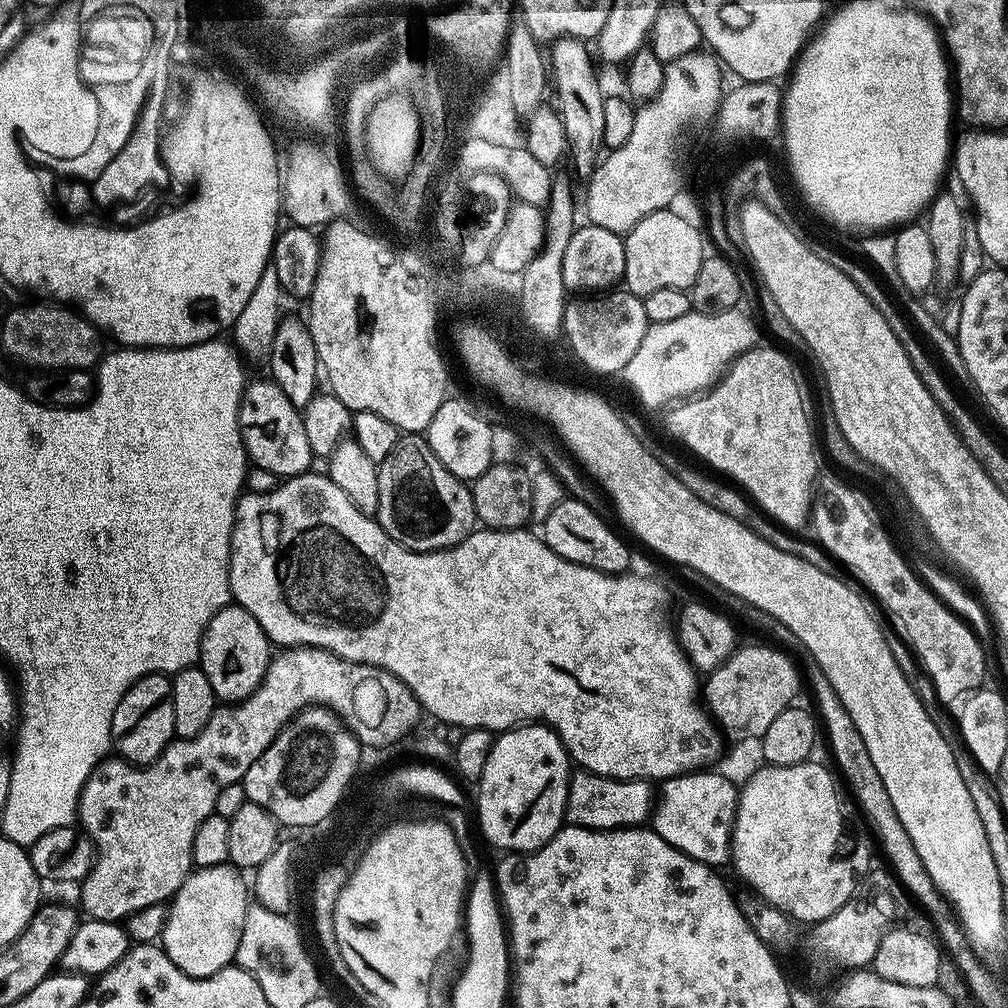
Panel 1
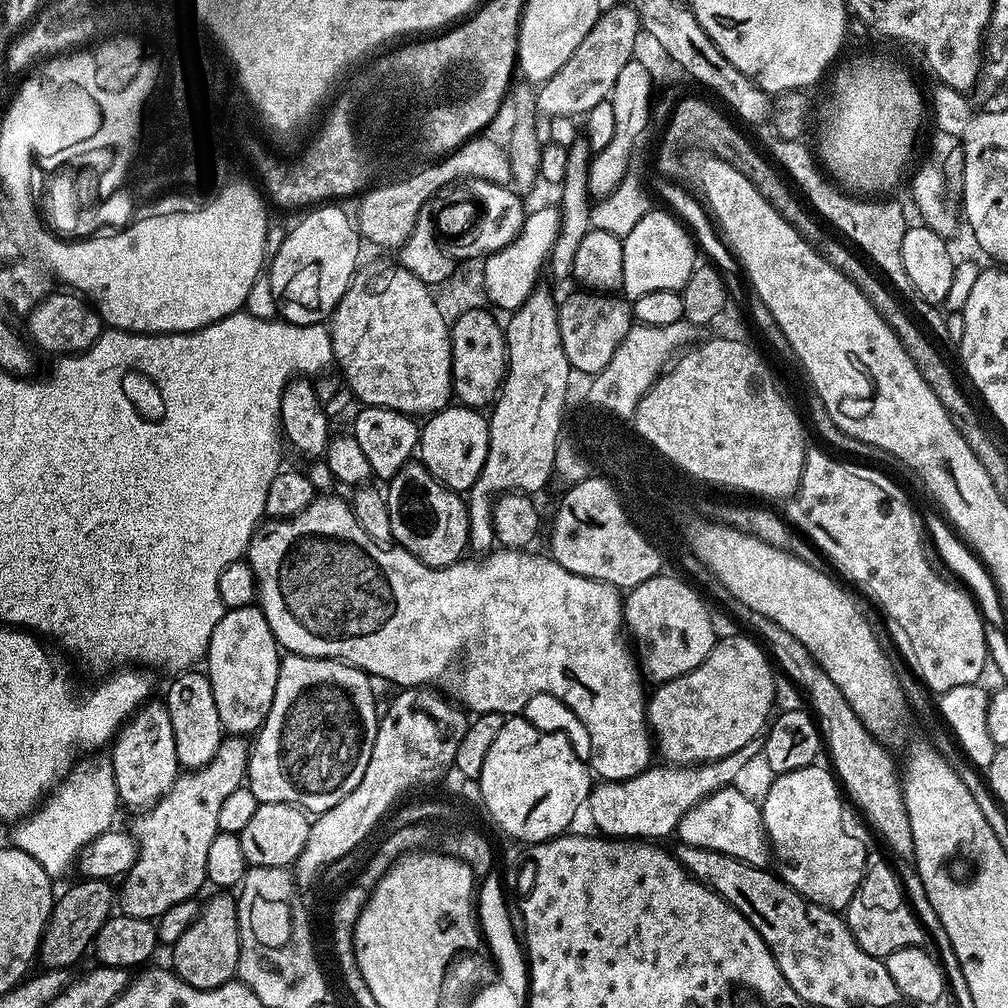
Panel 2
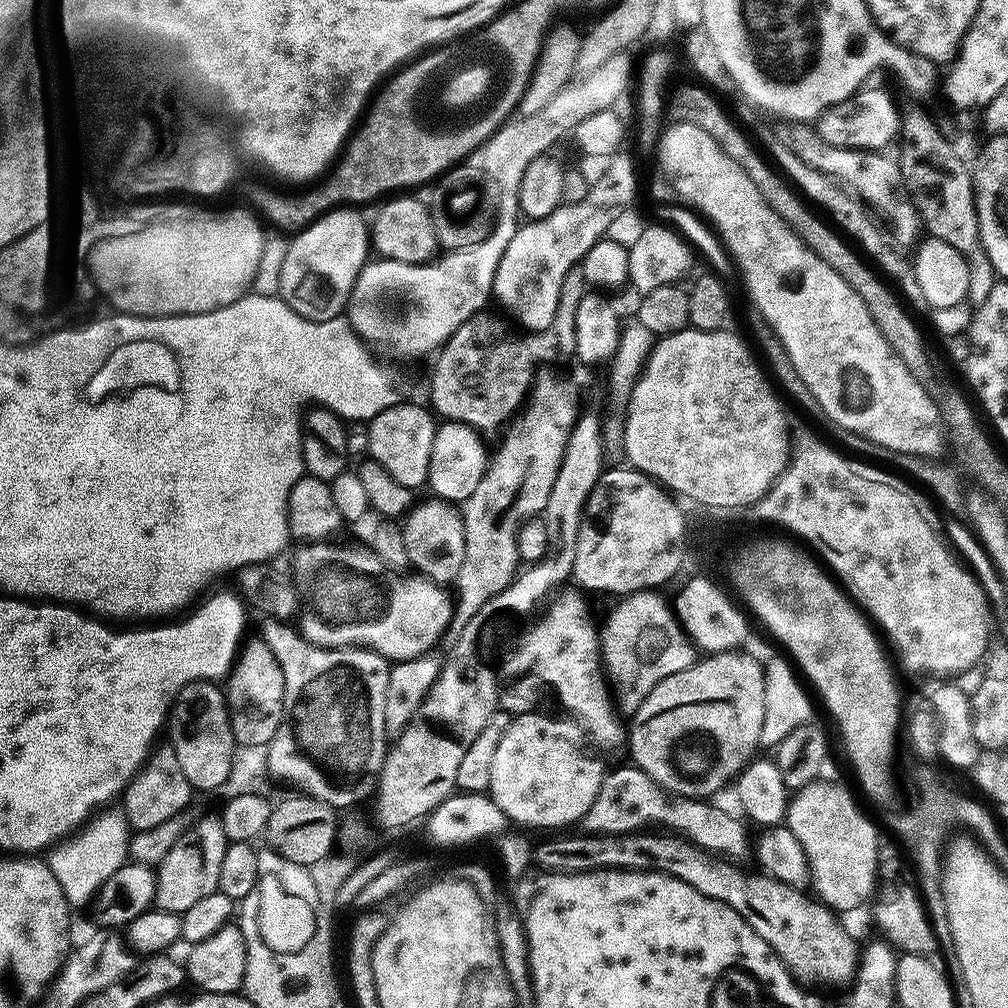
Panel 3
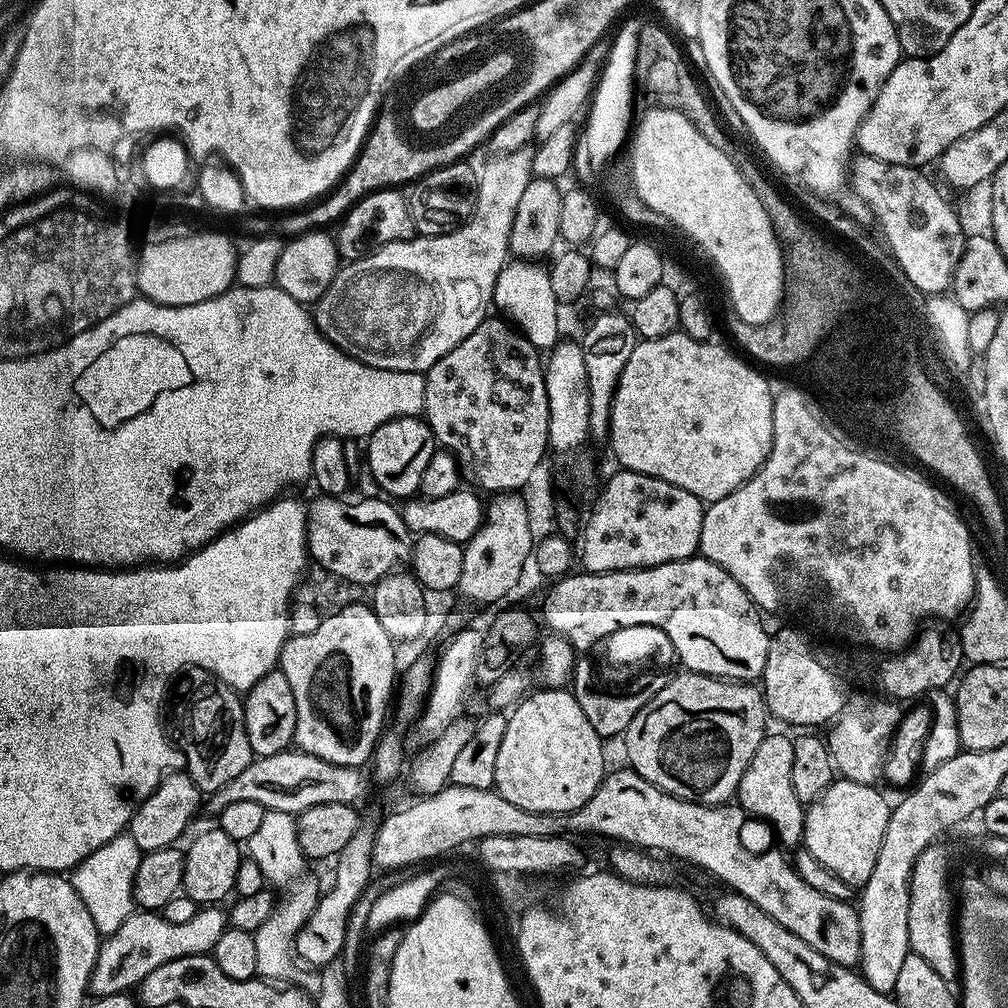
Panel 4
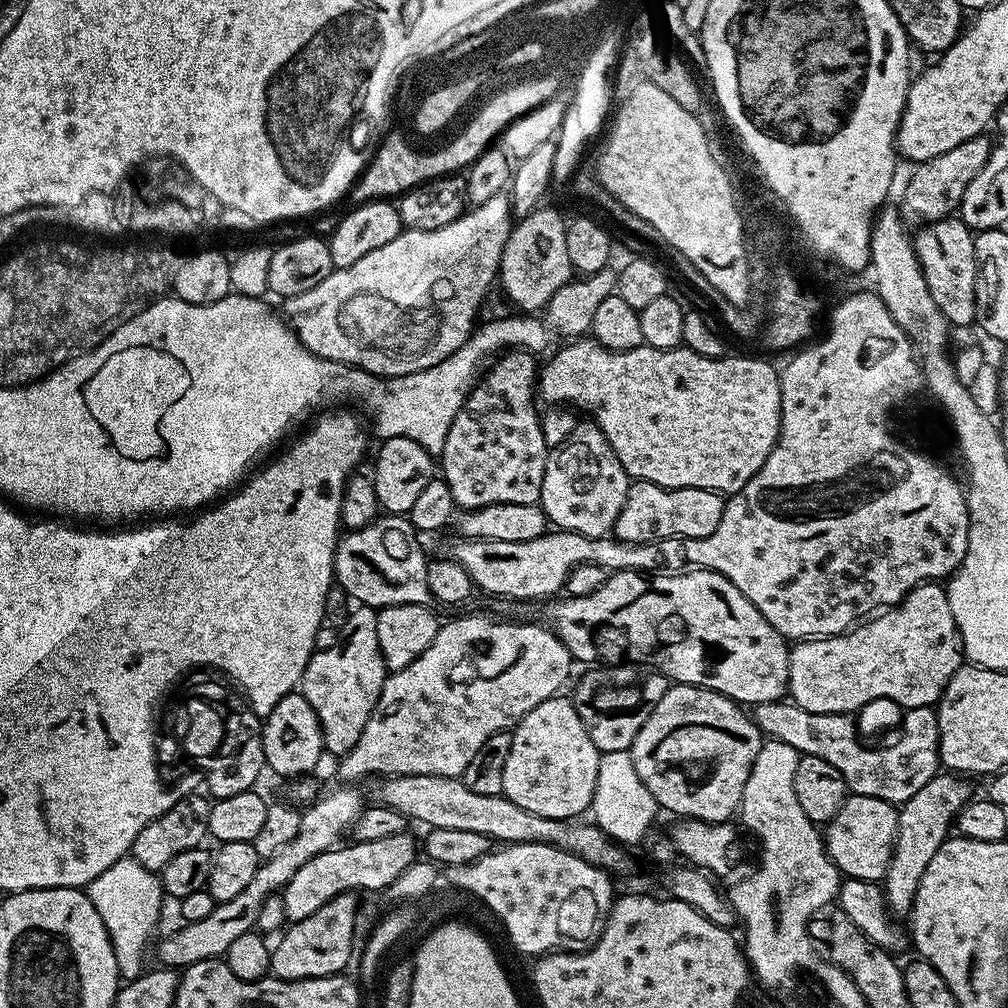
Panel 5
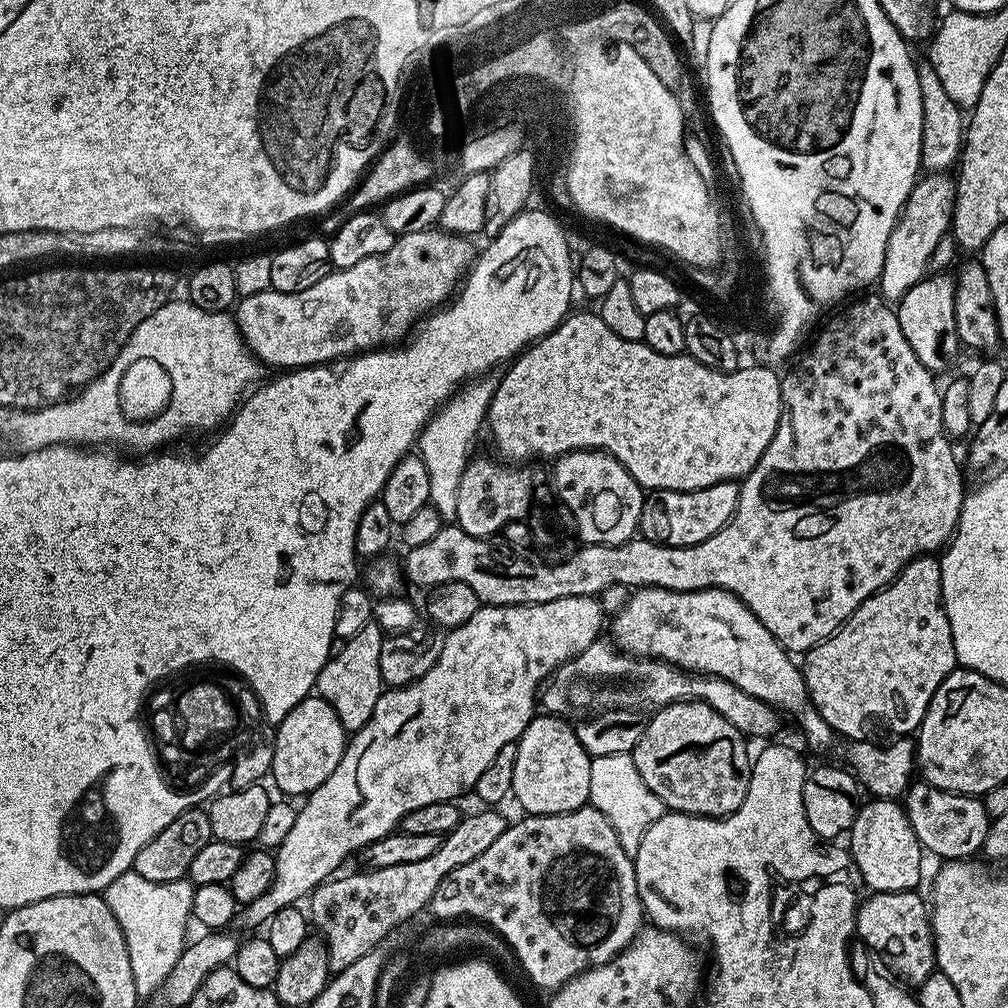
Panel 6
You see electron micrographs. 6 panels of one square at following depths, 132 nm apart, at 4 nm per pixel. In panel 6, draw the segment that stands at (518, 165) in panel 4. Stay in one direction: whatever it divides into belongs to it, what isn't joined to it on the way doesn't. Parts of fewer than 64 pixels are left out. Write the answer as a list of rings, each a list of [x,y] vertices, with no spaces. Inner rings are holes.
[[[443,230],[407,232],[405,236],[397,236],[394,246],[390,246],[388,253],[378,254],[374,258],[362,258],[362,262],[358,262],[358,266],[333,270],[329,272],[326,278],[322,278],[322,282],[314,282],[314,286],[310,286],[310,290],[302,290],[301,292],[269,290],[243,297],[234,308],[236,326],[240,329],[240,336],[244,339],[244,345],[256,355],[256,359],[260,361],[261,365],[268,367],[269,364],[272,368],[280,368],[276,370],[295,370],[297,368],[310,368],[321,364],[331,364],[349,356],[359,356],[361,352],[375,352],[387,349],[389,346],[399,345],[403,341],[400,339],[404,335],[407,337],[423,321],[425,316],[447,304],[457,289],[459,289],[468,269],[474,263],[474,251],[472,252],[472,248],[468,244],[471,243],[465,237],[454,236],[452,233]]]

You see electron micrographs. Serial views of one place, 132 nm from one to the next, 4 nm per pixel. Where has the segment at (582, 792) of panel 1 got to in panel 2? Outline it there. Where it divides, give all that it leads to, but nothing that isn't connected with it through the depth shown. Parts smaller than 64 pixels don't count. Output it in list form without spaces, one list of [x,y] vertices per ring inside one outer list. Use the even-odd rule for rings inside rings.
[[[743,748],[726,758],[699,765],[658,764],[626,780],[599,781],[588,793],[586,812],[602,836],[613,839],[659,840],[673,835],[682,814],[698,801],[722,788],[731,787],[757,756],[744,756]]]

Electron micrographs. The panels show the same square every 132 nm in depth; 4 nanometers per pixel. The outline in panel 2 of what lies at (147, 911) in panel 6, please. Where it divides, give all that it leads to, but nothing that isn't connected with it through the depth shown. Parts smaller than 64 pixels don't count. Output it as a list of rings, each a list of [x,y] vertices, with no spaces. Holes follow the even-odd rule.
[[[96,758],[81,759],[36,811],[13,827],[16,829],[12,832],[11,843],[30,854],[50,877],[59,878],[72,867],[75,869],[84,848],[117,823],[118,797],[111,773],[112,761],[92,759]]]

